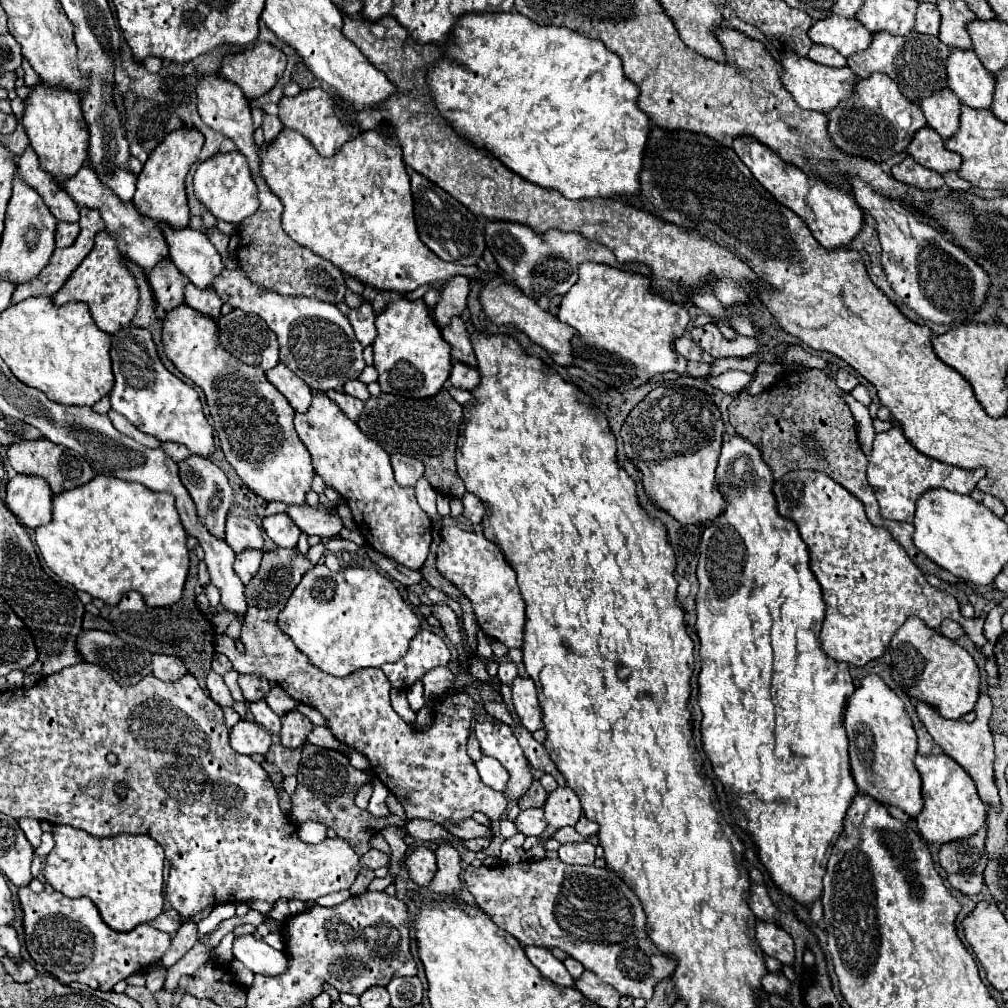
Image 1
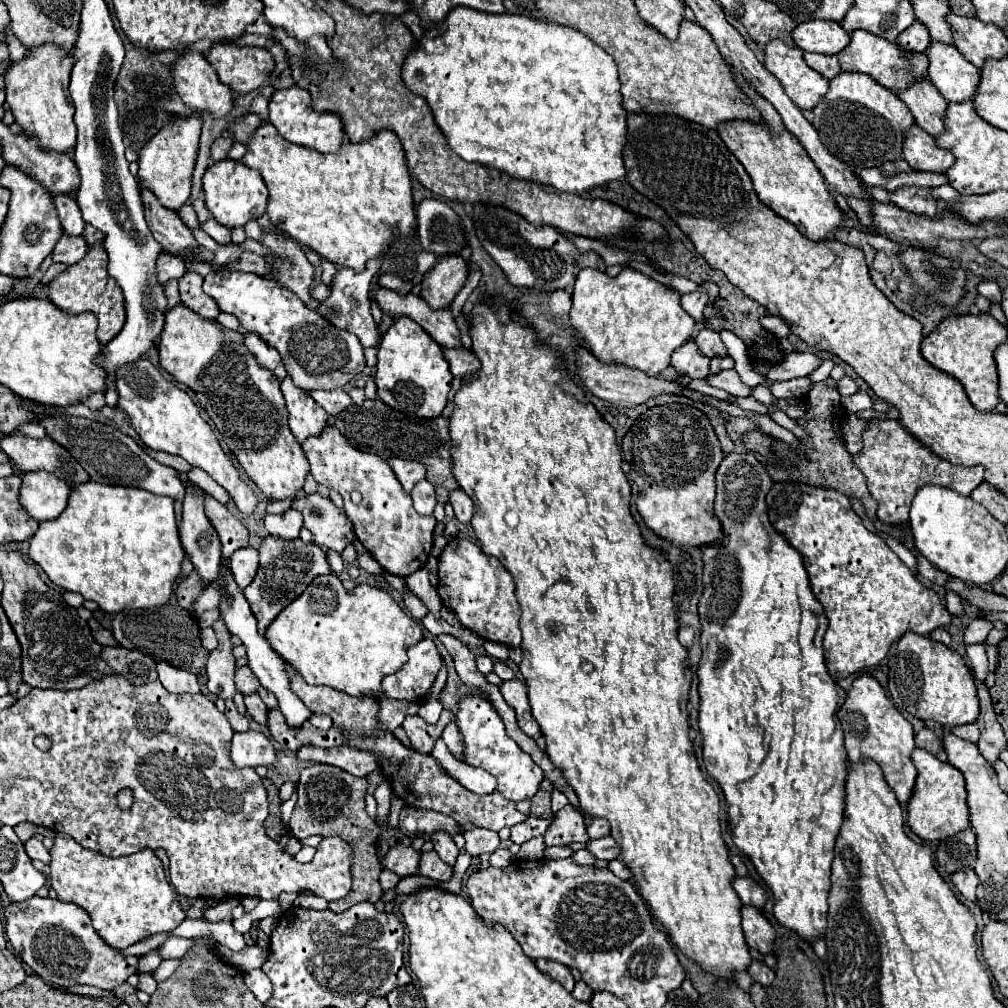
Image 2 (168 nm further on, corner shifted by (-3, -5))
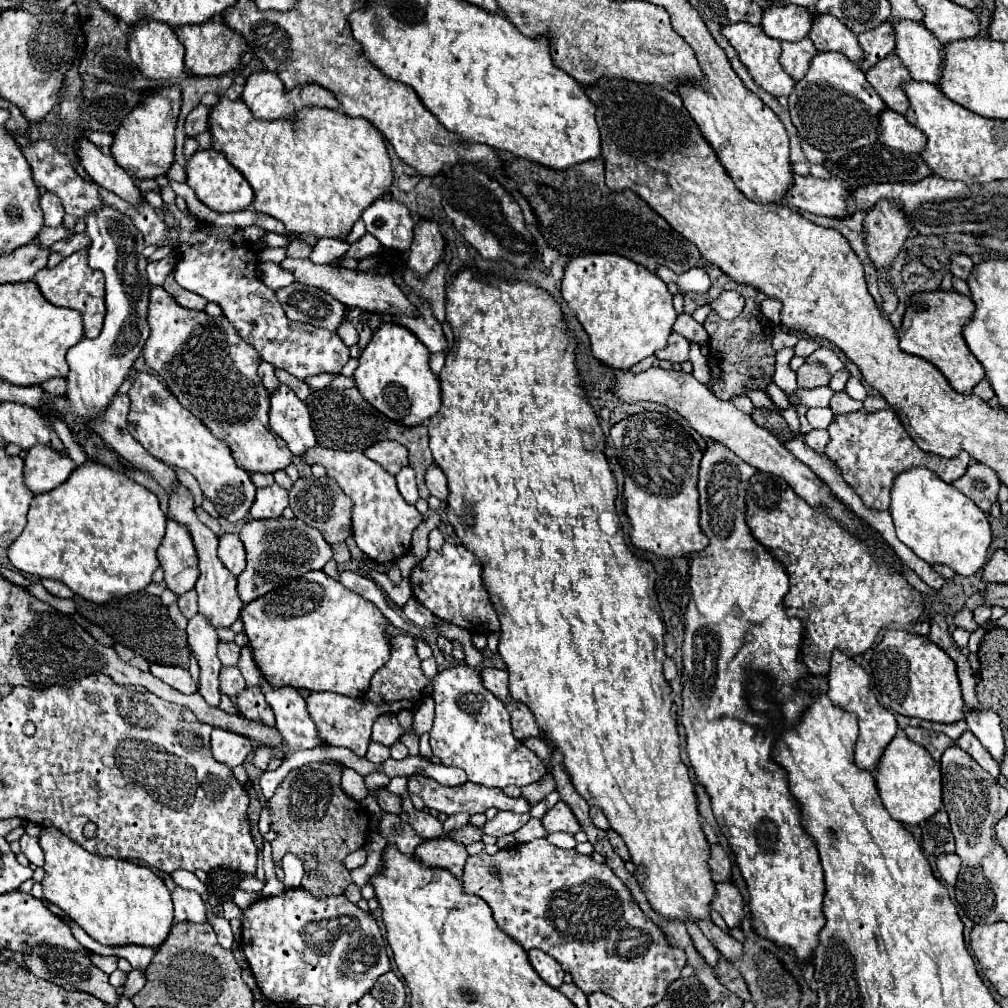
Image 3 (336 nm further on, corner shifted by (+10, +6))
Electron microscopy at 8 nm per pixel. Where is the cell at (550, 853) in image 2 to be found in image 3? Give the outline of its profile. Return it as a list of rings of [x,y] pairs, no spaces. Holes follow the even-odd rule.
[[[552,833],[546,837],[552,845],[560,847],[560,849],[574,849],[576,847],[576,839],[574,835],[568,835],[568,833]]]

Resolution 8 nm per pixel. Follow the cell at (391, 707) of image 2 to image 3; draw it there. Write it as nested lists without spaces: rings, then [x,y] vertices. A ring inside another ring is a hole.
[[[254,685],[254,687],[246,687],[244,693],[240,693],[236,697],[236,705],[240,709],[242,705],[242,715],[246,719],[252,719],[252,721],[260,721],[268,727],[274,727],[274,713],[270,709],[270,705],[266,703],[264,695],[262,695],[262,689],[260,685]]]

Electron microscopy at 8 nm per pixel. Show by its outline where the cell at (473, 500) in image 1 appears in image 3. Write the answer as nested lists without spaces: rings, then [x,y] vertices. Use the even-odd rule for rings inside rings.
[[[430,465],[424,479],[426,479],[426,487],[430,489],[430,493],[434,497],[438,497],[440,501],[446,501],[448,499],[448,483],[446,483],[446,475],[442,473],[440,467]]]

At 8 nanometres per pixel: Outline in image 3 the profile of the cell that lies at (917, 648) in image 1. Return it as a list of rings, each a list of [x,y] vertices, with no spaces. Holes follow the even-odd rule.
[[[896,629],[886,631],[884,639],[874,647],[870,669],[874,693],[886,709],[936,723],[956,723],[964,719],[964,699],[956,665],[938,645],[928,641],[928,637]]]

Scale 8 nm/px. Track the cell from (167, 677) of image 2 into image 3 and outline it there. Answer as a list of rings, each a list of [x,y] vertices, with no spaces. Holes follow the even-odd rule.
[[[152,665],[150,667],[150,673],[154,677],[158,677],[160,681],[164,681],[166,685],[170,685],[172,689],[180,691],[180,693],[196,693],[198,691],[198,685],[192,681],[190,677],[190,671],[188,669],[182,669],[182,667],[170,667],[170,665]]]

